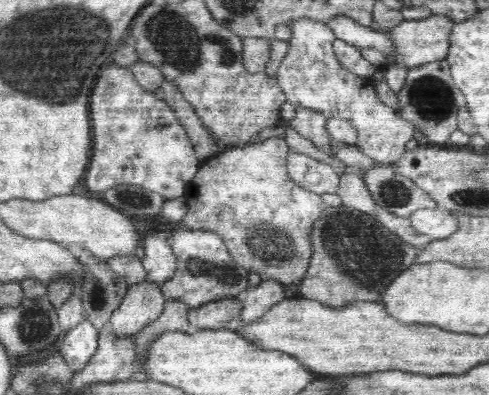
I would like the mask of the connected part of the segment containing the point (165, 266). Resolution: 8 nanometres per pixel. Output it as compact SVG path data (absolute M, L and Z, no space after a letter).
M167 231L146 234L142 264L147 271L147 279L154 285L161 285L173 277L178 261L168 243Z

